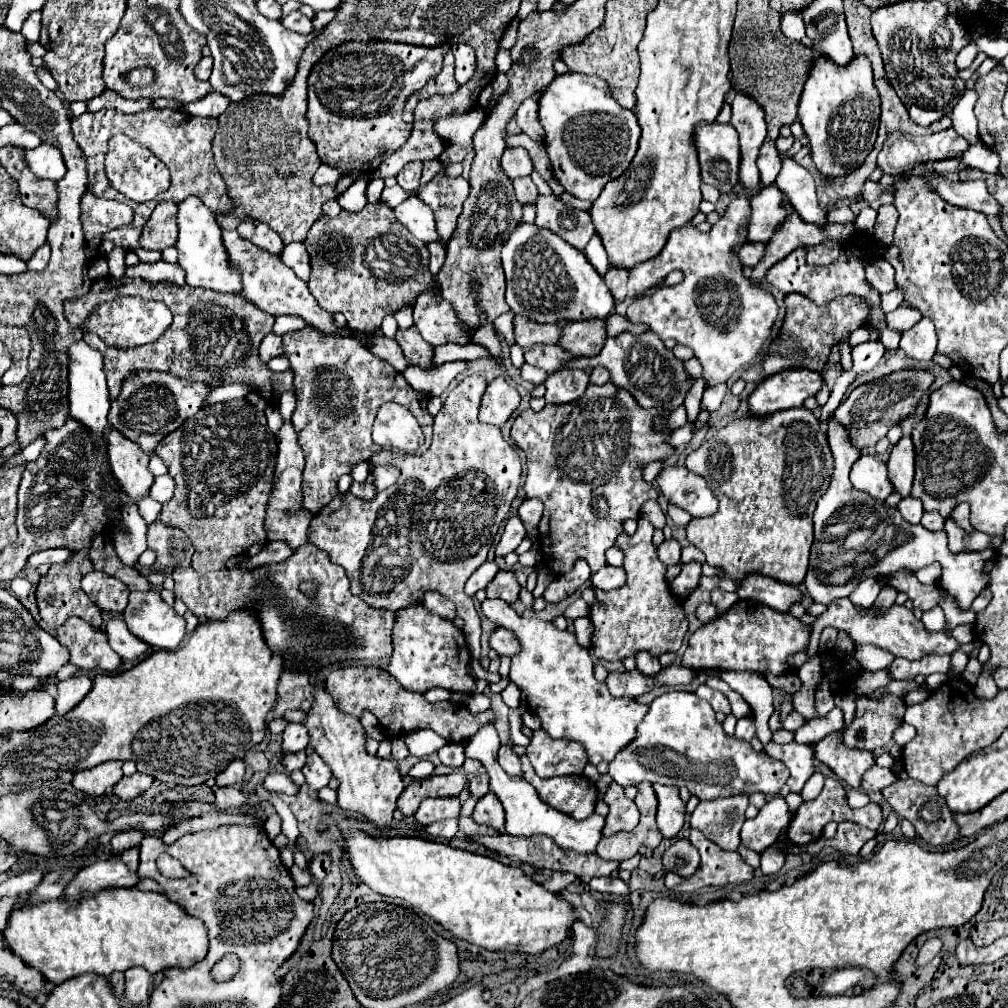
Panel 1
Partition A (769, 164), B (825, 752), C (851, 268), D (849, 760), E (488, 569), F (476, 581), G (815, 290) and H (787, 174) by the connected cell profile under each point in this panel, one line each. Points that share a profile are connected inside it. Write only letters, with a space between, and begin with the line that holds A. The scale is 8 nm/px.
A
B D
C G
E F
H

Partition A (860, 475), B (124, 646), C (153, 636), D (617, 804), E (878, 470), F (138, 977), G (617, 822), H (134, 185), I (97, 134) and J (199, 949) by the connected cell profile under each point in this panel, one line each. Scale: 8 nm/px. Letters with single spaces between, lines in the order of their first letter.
A E
B
C
D G
F
H
I
J

